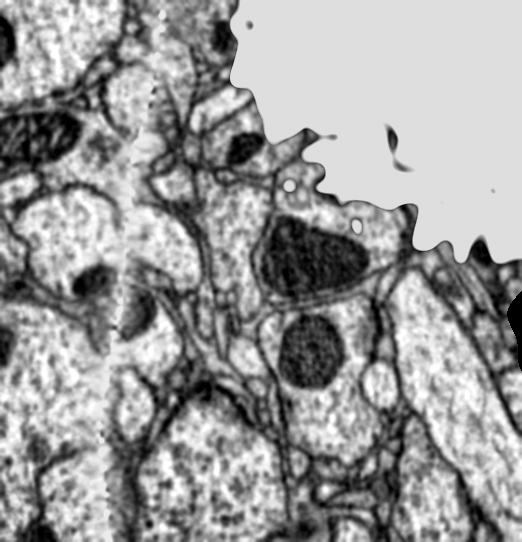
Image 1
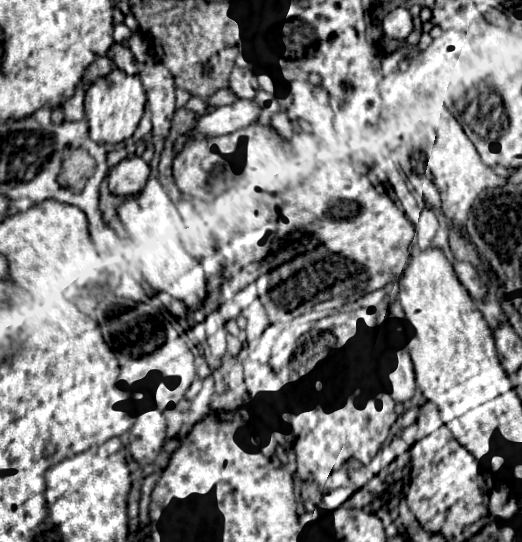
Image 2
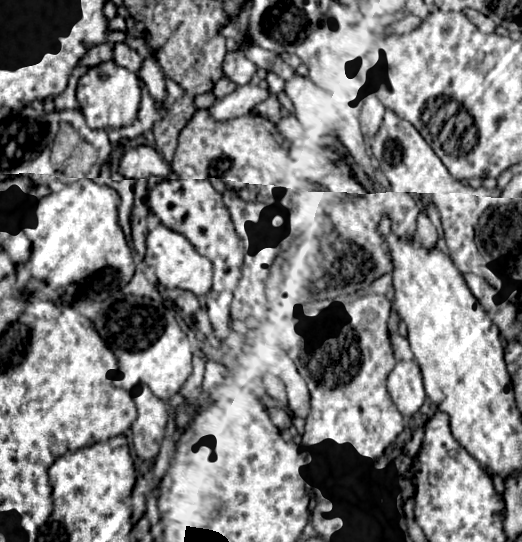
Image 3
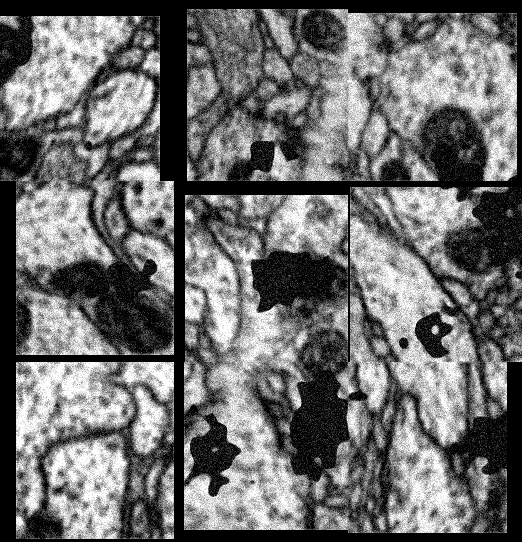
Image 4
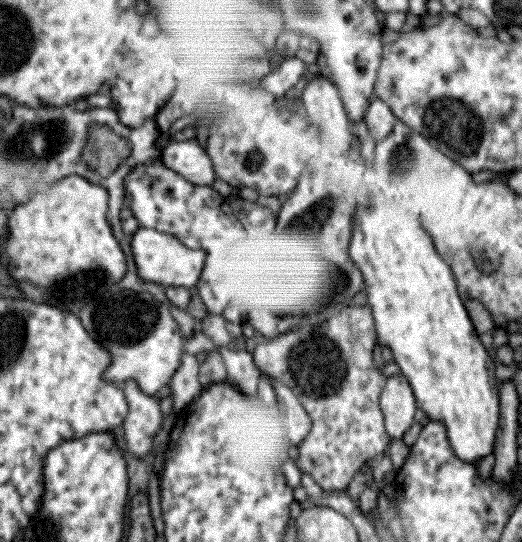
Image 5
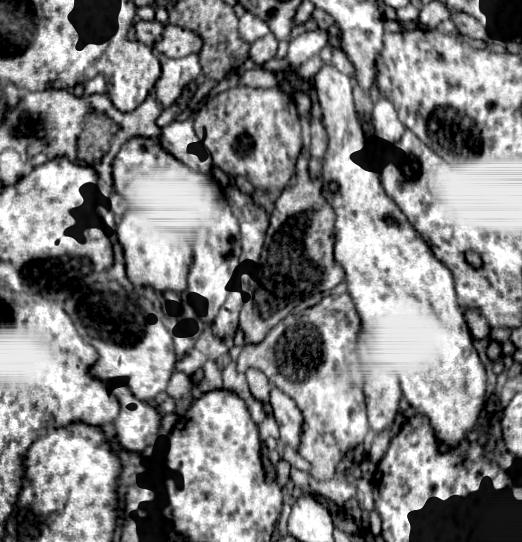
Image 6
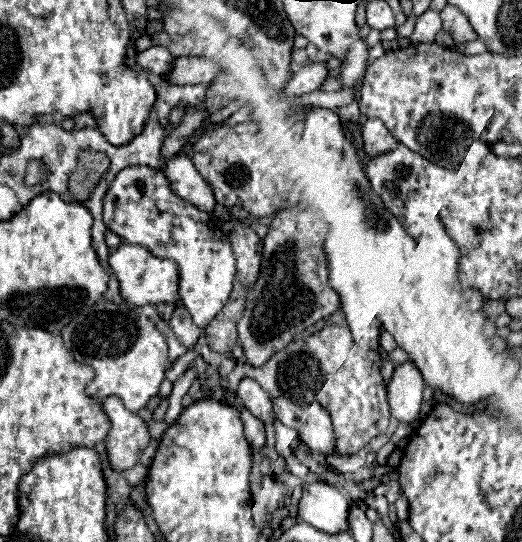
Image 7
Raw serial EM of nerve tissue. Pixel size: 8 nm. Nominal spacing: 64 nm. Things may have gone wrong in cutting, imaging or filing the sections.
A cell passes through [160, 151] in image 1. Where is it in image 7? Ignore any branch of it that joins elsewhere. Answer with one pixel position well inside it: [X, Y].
[187, 183]

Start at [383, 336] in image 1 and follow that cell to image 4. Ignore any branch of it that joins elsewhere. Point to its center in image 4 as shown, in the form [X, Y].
[381, 347]

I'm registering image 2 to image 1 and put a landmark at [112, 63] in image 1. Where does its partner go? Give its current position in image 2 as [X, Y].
[99, 71]

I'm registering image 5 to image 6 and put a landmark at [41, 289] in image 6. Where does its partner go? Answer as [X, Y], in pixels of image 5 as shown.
[54, 302]

